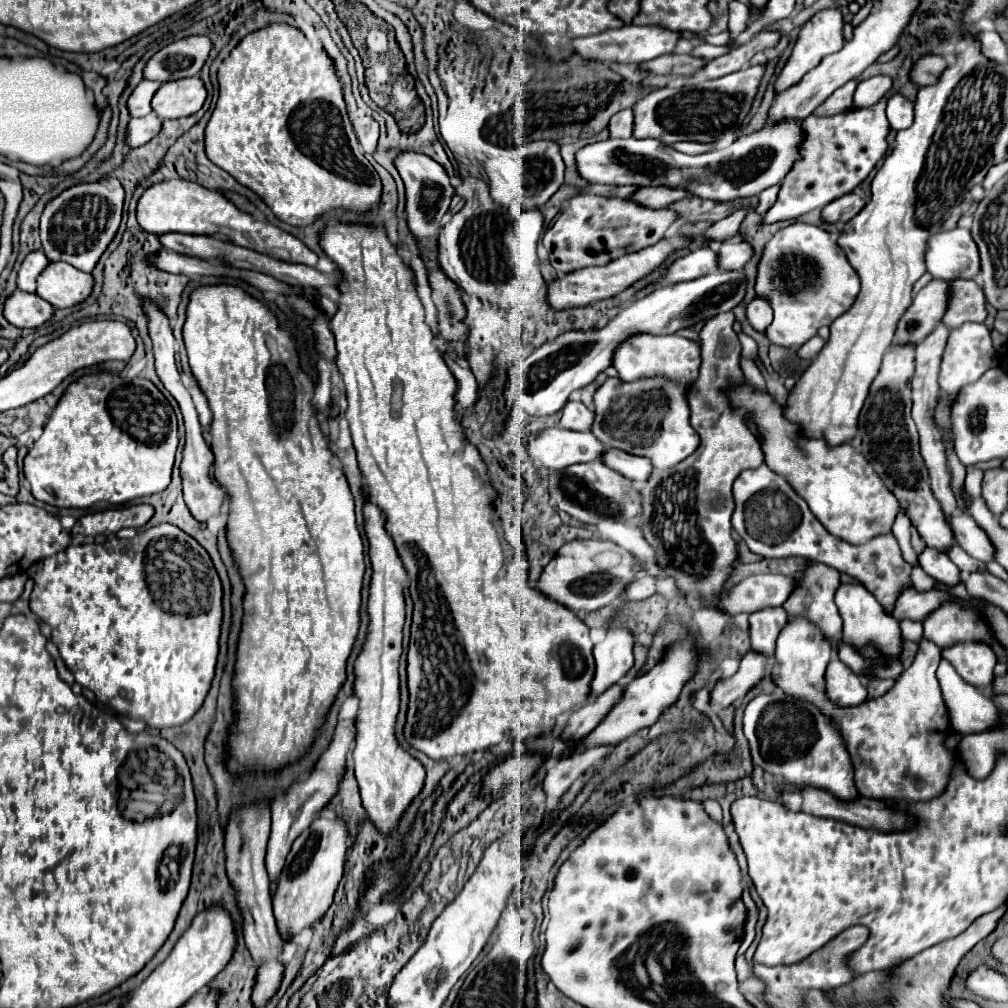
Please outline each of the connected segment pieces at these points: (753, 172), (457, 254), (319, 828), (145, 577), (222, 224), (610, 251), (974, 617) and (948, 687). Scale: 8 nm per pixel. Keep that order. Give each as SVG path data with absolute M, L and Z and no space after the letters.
M784 121L778 125L766 125L764 129L738 137L730 147L720 151L708 151L702 155L684 155L674 151L670 145L664 145L656 139L606 139L600 143L590 143L580 149L576 155L578 171L588 183L610 183L610 185L636 185L636 187L670 187L670 189L684 189L690 195L696 195L700 199L712 199L712 201L734 201L742 197L760 195L760 191L780 183L788 169L792 169L796 157L798 157L798 143L804 139L802 127L796 121Z
M466 177L466 181L468 189L464 189L464 193L468 193L468 201L460 213L452 215L440 233L440 265L468 295L498 309L510 309L544 287L536 253L544 229L542 213L538 209L526 211L514 219L508 209L494 205L488 185L482 179Z
M318 817L312 823L312 827L292 843L292 849L286 857L276 891L272 895L276 927L284 943L292 941L302 929L314 927L316 923L320 923L324 913L332 905L334 891L344 871L344 855L348 849L346 839L348 839L346 827L326 817Z
M160 523L156 527L144 529L134 537L132 549L128 553L120 553L122 545L126 541L118 537L108 537L104 543L84 543L84 545L68 545L64 551L56 553L54 557L46 557L42 561L36 561L30 569L28 575L34 579L34 589L30 595L30 609L50 625L50 639L58 645L60 655L66 663L66 667L72 671L76 683L82 687L94 691L96 699L108 707L112 707L118 715L122 717L134 717L142 719L148 727L162 729L162 727L176 727L192 719L196 709L200 709L200 703L204 703L204 697L210 689L212 677L214 677L214 667L216 667L216 657L218 657L218 637L220 637L220 621L222 621L222 587L218 573L206 553L188 533L178 529L176 525L170 523Z
M168 179L162 183L150 185L142 197L138 199L136 207L136 219L142 229L148 233L160 235L168 231L178 231L178 233L192 233L192 235L226 235L232 243L254 249L258 253L266 253L274 259L288 261L288 263L302 263L308 267L316 267L318 255L310 251L300 239L292 237L290 233L274 227L268 221L256 221L252 215L240 211L234 207L224 195L218 191L206 189L198 183L186 181L186 179Z
M580 193L572 197L542 239L548 249L550 265L556 273L572 273L576 269L606 265L608 261L622 257L624 253L634 253L644 247L654 245L666 233L666 229L676 221L676 213L670 209L648 209L642 205L634 205L632 201L618 197L596 197L590 193Z
M958 599L944 601L924 619L924 637L936 643L940 649L952 645L956 637L962 637L962 641L984 641L992 647L998 661L1006 661L1006 649L996 639L984 615L978 611L966 613Z
M940 661L936 677L940 681L942 697L954 731L962 735L982 733L1000 721L994 701L984 691L968 685L948 661Z

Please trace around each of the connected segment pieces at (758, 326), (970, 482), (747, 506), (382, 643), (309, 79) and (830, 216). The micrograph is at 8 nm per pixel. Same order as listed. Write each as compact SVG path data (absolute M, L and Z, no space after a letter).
M754 297L754 299L748 303L746 315L748 315L750 325L752 325L756 331L762 331L762 333L766 331L766 327L768 327L770 321L772 321L772 309L770 309L768 301L762 299L762 297Z
M972 467L968 469L964 485L966 485L966 489L968 489L970 495L974 497L981 495L983 475L984 472L980 471L980 469L972 469Z
M766 465L748 469L736 479L734 501L736 511L732 515L732 525L746 541L748 549L760 557L804 557L828 563L834 569L858 579L878 599L888 615L892 615L900 593L912 587L912 565L902 559L900 545L892 533L872 537L862 545L852 545L840 537L834 537L814 517L806 501L788 485L788 481L770 471Z
M366 501L364 517L366 517L366 535L370 541L370 561L374 573L372 573L370 597L368 597L368 615L370 615L368 637L362 653L356 659L354 693L360 699L360 709L356 715L356 747L352 751L352 757L354 757L354 773L356 773L366 815L382 833L388 833L394 829L404 809L420 793L424 783L424 767L420 765L420 761L410 757L396 743L394 737L394 723L400 705L398 661L402 655L402 627L406 619L400 581L406 581L408 577L404 573L404 567L400 565L400 557L396 557L392 537L388 537L384 529L384 517L380 509L376 509L376 505Z
M270 23L264 29L248 33L230 51L230 55L220 63L220 67L218 67L218 85L220 85L220 95L218 95L216 107L214 107L212 117L208 121L208 127L206 127L206 155L218 167L228 171L234 179L238 179L242 185L246 185L254 193L258 193L278 219L282 219L282 221L286 221L294 227L304 227L304 225L310 225L316 217L332 211L336 207L346 207L346 209L352 209L352 211L366 211L366 209L372 209L374 203L378 203L380 193L382 193L380 177L378 177L376 169L370 165L370 161L364 157L364 153L356 145L350 143L352 125L350 125L350 119L348 119L348 113L346 113L344 83L342 83L342 79L340 79L340 75L334 67L334 61L322 49L312 47L310 39L306 39L306 35L300 29L296 29L292 25L286 25L286 23Z
M848 193L846 197L840 197L832 203L828 203L822 209L822 219L826 223L836 223L836 221L850 221L860 209L864 207L864 201L856 193Z

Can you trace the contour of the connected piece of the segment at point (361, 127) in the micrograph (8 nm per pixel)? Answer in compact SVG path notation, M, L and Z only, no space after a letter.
M360 115L360 117L354 117L352 119L352 125L354 125L354 131L364 147L366 153L374 153L376 151L376 145L378 145L378 123L368 117L368 115Z

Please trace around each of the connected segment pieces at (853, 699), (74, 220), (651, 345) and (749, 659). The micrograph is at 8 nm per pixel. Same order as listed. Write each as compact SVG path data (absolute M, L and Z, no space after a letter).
M832 659L824 673L826 697L842 707L854 707L866 701L866 687L862 679L852 673L842 661Z
M102 177L98 183L72 185L46 203L40 217L40 241L50 261L62 259L86 273L94 269L100 255L106 251L108 243L118 231L124 205L124 189L120 181L108 179L110 177Z
M634 333L628 341L620 343L612 355L612 367L618 371L622 381L638 381L644 377L666 375L672 377L686 387L698 377L700 369L700 343L688 341L678 335L650 335L650 333Z
M750 651L744 655L744 659L740 661L740 669L728 677L728 679L720 679L710 695L712 705L720 703L724 707L730 707L734 701L740 701L746 697L746 693L750 689L754 689L766 675L766 663L768 657L756 651Z

